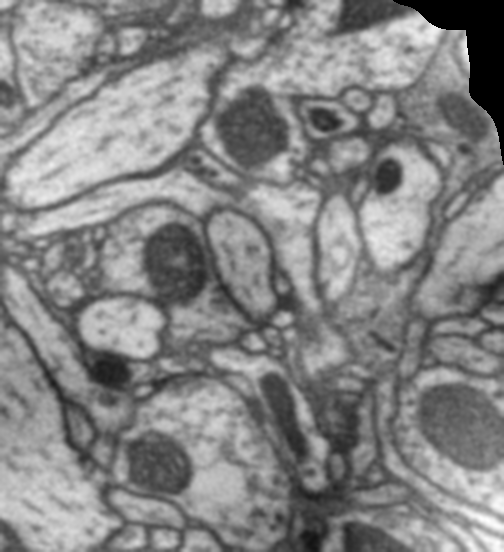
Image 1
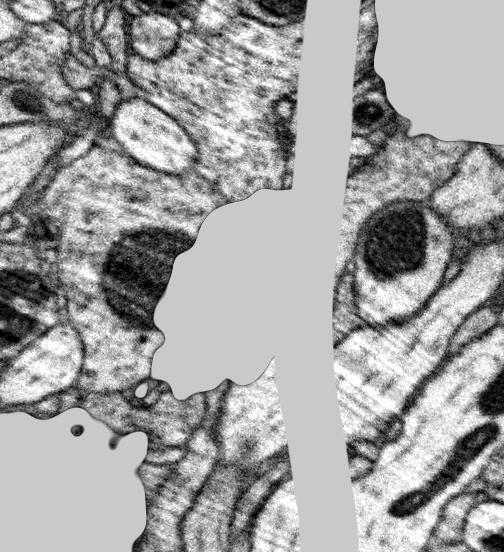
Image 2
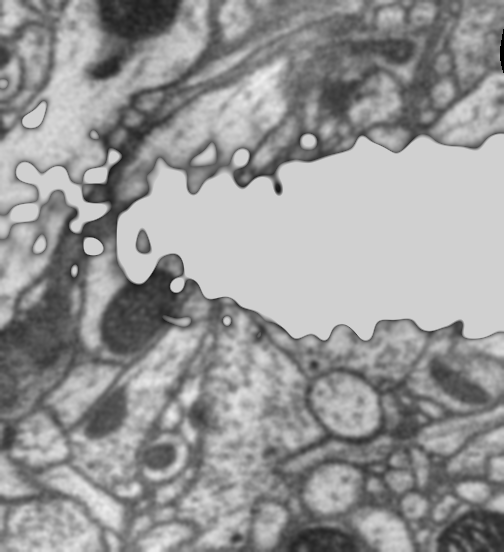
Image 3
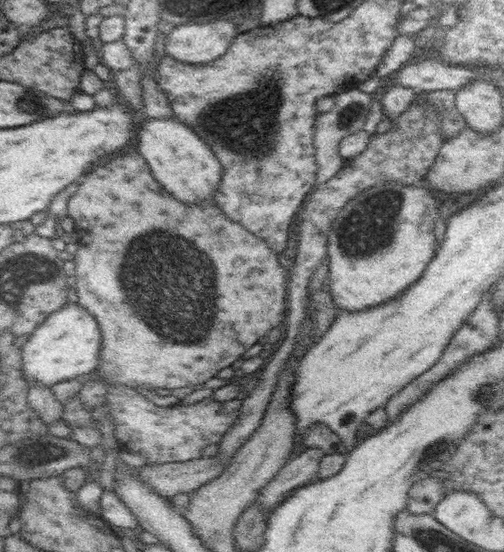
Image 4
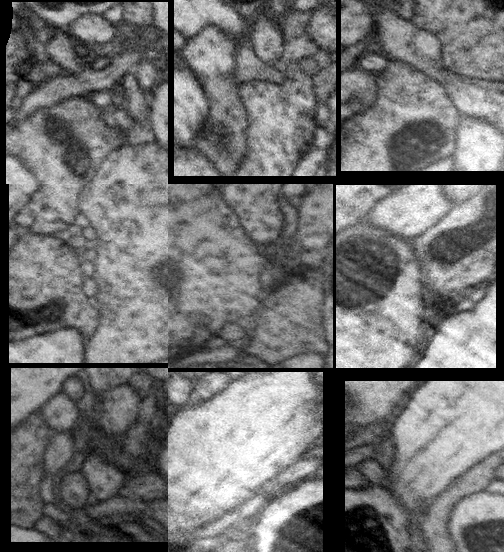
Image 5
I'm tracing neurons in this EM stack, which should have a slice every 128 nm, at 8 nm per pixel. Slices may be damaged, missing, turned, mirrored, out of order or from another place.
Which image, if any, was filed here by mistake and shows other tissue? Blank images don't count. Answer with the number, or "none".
none

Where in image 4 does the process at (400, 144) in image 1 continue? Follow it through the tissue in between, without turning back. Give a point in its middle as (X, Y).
(382, 240)

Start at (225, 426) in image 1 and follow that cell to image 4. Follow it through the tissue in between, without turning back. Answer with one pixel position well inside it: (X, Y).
(169, 434)

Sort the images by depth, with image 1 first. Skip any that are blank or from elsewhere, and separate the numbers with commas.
1, 4, 2, 3, 5

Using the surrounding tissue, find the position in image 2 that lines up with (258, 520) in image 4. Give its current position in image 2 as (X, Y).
(250, 519)

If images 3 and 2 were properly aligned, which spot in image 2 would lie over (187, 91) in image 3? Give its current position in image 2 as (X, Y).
(276, 470)

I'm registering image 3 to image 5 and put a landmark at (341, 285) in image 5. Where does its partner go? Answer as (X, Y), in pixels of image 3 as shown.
(164, 281)

